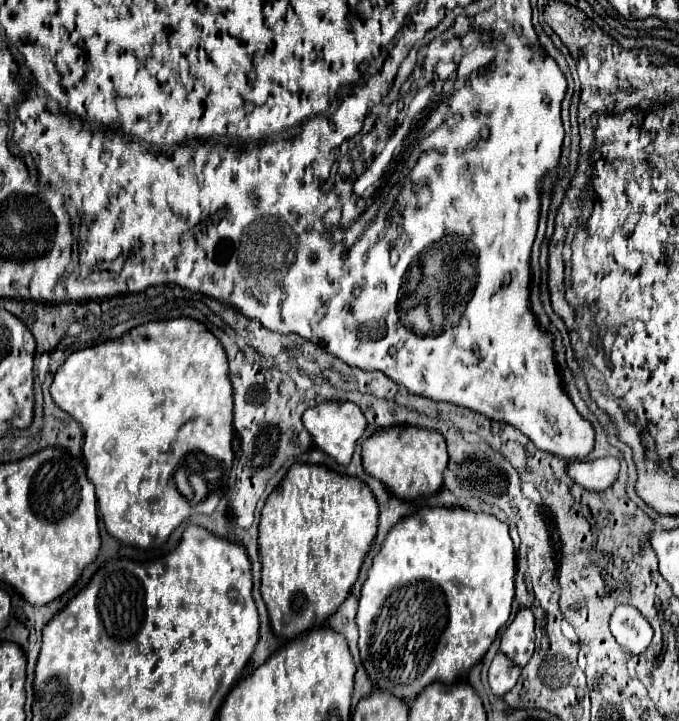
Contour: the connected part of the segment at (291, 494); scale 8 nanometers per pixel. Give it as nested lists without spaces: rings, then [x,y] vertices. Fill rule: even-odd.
[[[292,464],[280,486],[268,496],[260,516],[262,598],[266,602],[276,638],[294,640],[306,630],[322,626],[350,594],[360,566],[378,530],[378,502],[368,484],[348,478],[318,464]]]

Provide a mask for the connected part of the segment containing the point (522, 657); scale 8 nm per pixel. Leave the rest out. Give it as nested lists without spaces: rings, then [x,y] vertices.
[[[522,608],[512,624],[502,634],[500,652],[506,654],[514,664],[526,666],[534,654],[534,614]]]

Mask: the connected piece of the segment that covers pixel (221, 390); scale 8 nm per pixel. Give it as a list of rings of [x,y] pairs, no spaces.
[[[176,318],[170,322],[148,322],[142,326],[132,328],[130,332],[122,334],[120,338],[106,340],[98,346],[84,348],[78,352],[72,352],[56,370],[54,384],[50,388],[54,402],[72,414],[76,422],[84,430],[84,462],[86,462],[86,476],[96,486],[96,498],[98,498],[98,512],[104,518],[106,530],[112,538],[116,538],[122,544],[138,546],[138,548],[150,548],[154,544],[164,544],[168,536],[192,514],[212,514],[220,502],[220,498],[226,494],[228,488],[228,474],[232,468],[232,382],[228,378],[228,358],[218,342],[218,338],[198,320],[194,318]]]

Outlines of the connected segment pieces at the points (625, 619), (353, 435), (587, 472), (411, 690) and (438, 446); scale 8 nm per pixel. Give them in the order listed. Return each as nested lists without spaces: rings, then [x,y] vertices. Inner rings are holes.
[[[618,606],[610,620],[610,630],[618,644],[632,654],[640,654],[652,640],[652,626],[634,606]]]
[[[320,402],[312,408],[308,408],[302,416],[306,430],[310,432],[314,444],[324,450],[328,456],[332,456],[338,464],[348,464],[352,460],[352,454],[356,450],[358,438],[366,430],[366,416],[354,402]]]
[[[604,456],[596,460],[572,460],[566,466],[568,476],[586,490],[604,490],[616,478],[620,464],[614,456]]]
[[[422,508],[416,514],[402,518],[388,532],[388,536],[382,544],[382,550],[376,554],[374,564],[368,570],[368,578],[362,586],[362,594],[360,594],[360,602],[358,602],[358,616],[356,616],[356,624],[360,630],[358,648],[360,648],[362,664],[370,676],[372,684],[380,690],[386,690],[386,692],[398,696],[406,704],[410,704],[428,684],[432,684],[436,680],[454,682],[460,676],[464,676],[474,664],[478,664],[484,658],[484,654],[490,648],[490,644],[494,642],[498,630],[508,622],[512,600],[514,600],[514,574],[516,574],[516,550],[514,550],[510,534],[508,534],[508,524],[500,522],[496,516],[484,514],[484,512],[472,512],[472,510],[464,510],[464,508]]]
[[[392,426],[374,432],[362,442],[362,468],[366,474],[378,478],[396,498],[412,500],[420,494],[434,494],[442,488],[444,468],[448,464],[446,440],[426,428]]]

